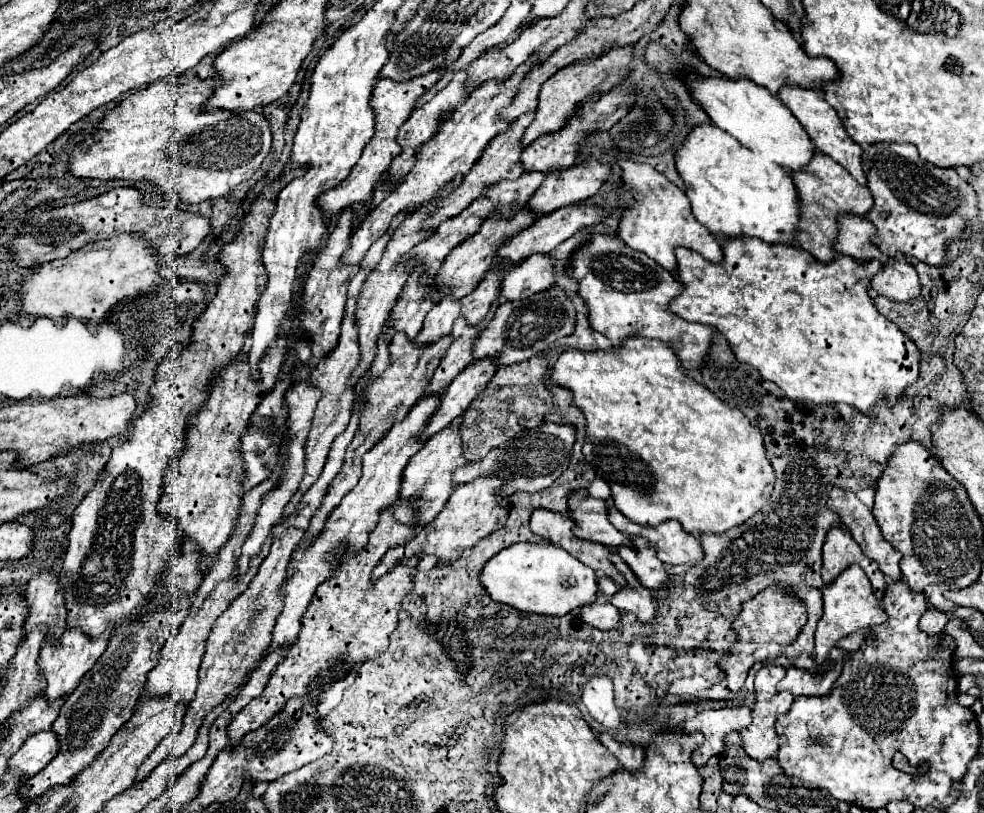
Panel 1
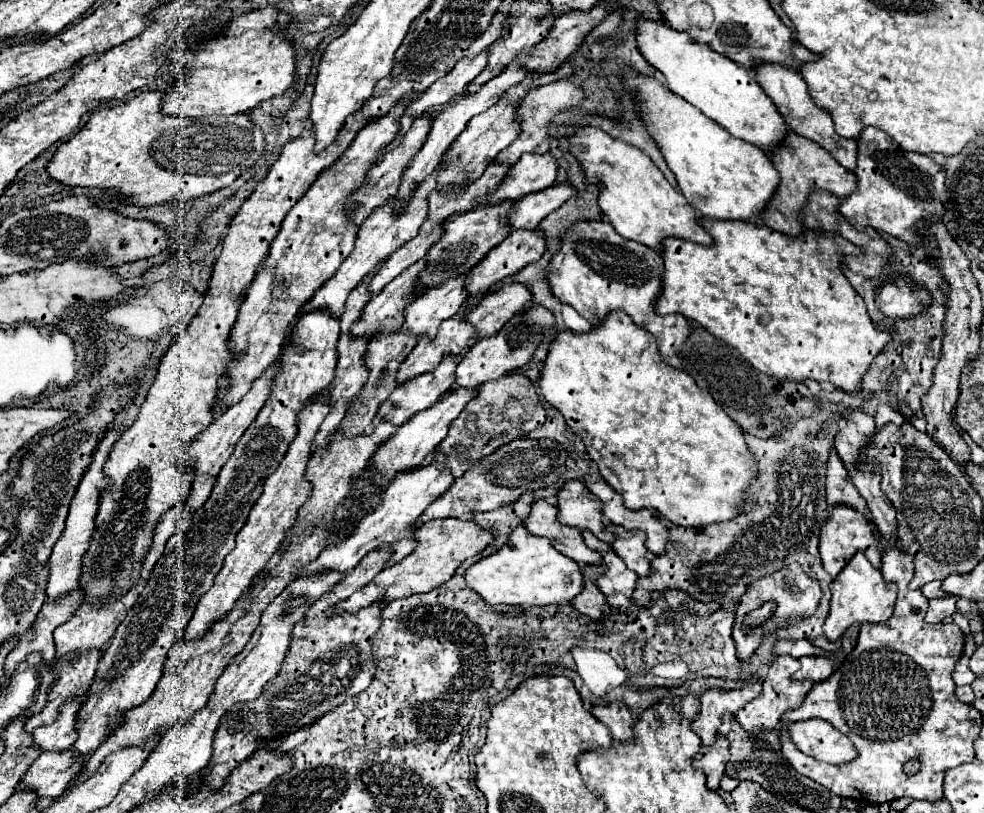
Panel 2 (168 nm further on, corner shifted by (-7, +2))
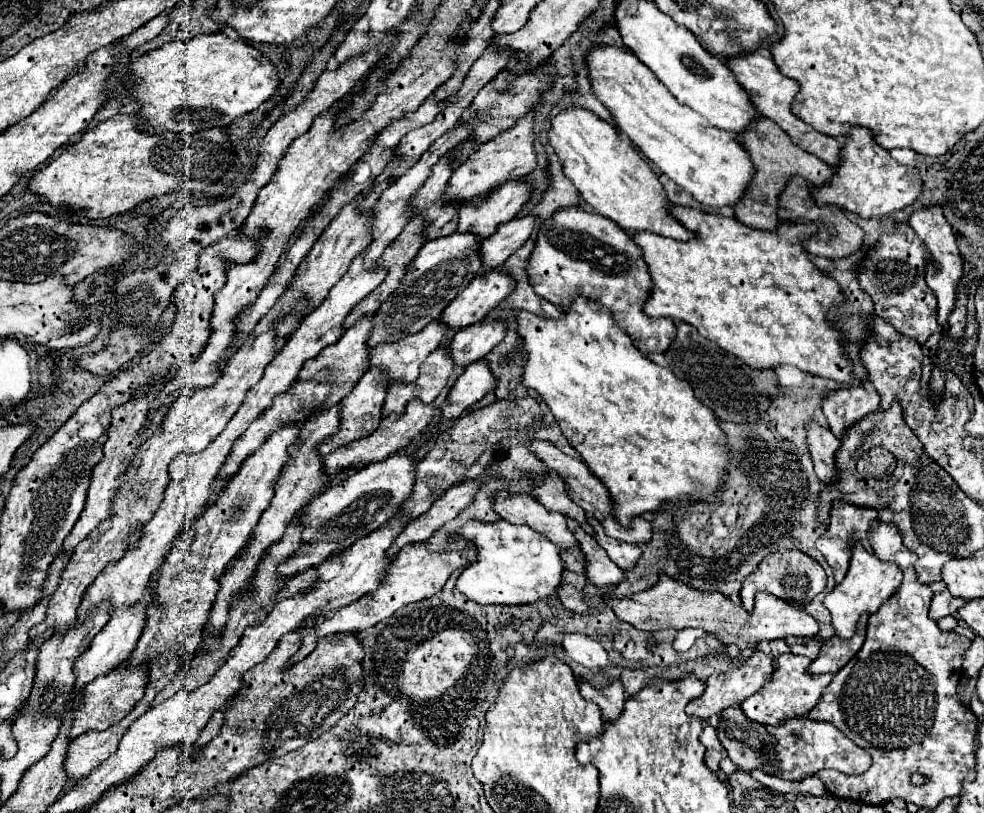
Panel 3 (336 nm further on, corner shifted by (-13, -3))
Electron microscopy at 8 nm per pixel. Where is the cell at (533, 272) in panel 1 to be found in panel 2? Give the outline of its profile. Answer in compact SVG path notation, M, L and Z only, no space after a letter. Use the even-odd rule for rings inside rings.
M521 283L503 285L499 291L485 295L475 309L465 315L465 321L475 327L479 337L495 335L515 313L529 303L529 289Z

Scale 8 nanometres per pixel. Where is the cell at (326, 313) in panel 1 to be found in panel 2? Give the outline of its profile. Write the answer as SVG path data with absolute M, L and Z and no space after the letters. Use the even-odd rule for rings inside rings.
M327 311L305 313L295 323L291 345L285 347L281 373L273 383L265 407L235 445L235 451L223 465L207 503L193 515L191 527L177 531L167 541L165 555L161 555L153 567L145 589L139 593L133 609L129 609L125 621L117 627L111 645L103 653L93 685L87 691L87 701L79 711L79 739L73 745L77 753L87 755L89 751L95 751L107 739L109 731L123 723L127 709L141 705L153 693L165 669L163 665L169 649L181 639L199 599L213 585L225 555L235 545L235 535L245 525L255 501L261 497L265 477L277 469L289 441L297 435L297 413L301 411L301 405L305 405L317 389L331 385L335 377L339 335L339 321Z

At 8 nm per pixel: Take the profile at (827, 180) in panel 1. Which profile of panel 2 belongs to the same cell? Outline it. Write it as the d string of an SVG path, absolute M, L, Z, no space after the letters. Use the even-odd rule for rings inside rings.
M789 131L787 137L783 139L781 147L777 151L769 151L767 157L771 159L773 167L779 173L779 185L777 185L773 199L769 201L765 211L761 213L761 221L767 227L771 227L773 231L793 235L793 237L803 231L803 225L799 223L797 215L799 215L801 207L805 205L809 191L813 187L825 189L837 197L847 197L849 193L855 191L855 175L851 171L847 171L833 157L829 157L829 153L825 153L825 149L821 149L815 141L809 141L805 137L797 137L797 133L793 133L793 131Z

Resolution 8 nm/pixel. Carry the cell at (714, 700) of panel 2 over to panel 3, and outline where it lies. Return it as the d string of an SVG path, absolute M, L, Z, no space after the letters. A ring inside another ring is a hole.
M757 650L757 652L753 652L751 658L747 658L741 664L741 668L729 670L725 674L713 674L713 676L709 676L709 680L705 682L705 694L701 698L697 698L695 702L687 704L687 714L693 716L693 718L699 718L701 722L707 722L709 716L721 714L729 706L739 706L751 694L759 692L767 682L771 682L771 676L773 676L773 658L769 654Z

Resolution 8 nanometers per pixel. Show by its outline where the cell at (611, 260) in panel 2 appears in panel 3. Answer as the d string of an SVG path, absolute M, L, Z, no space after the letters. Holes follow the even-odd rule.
M581 208L555 212L541 224L535 250L529 262L529 280L533 290L563 308L569 308L579 296L607 306L621 328L631 336L643 354L665 354L675 340L673 320L651 318L643 312L651 294L649 268L643 262L643 250L613 220L591 214Z

